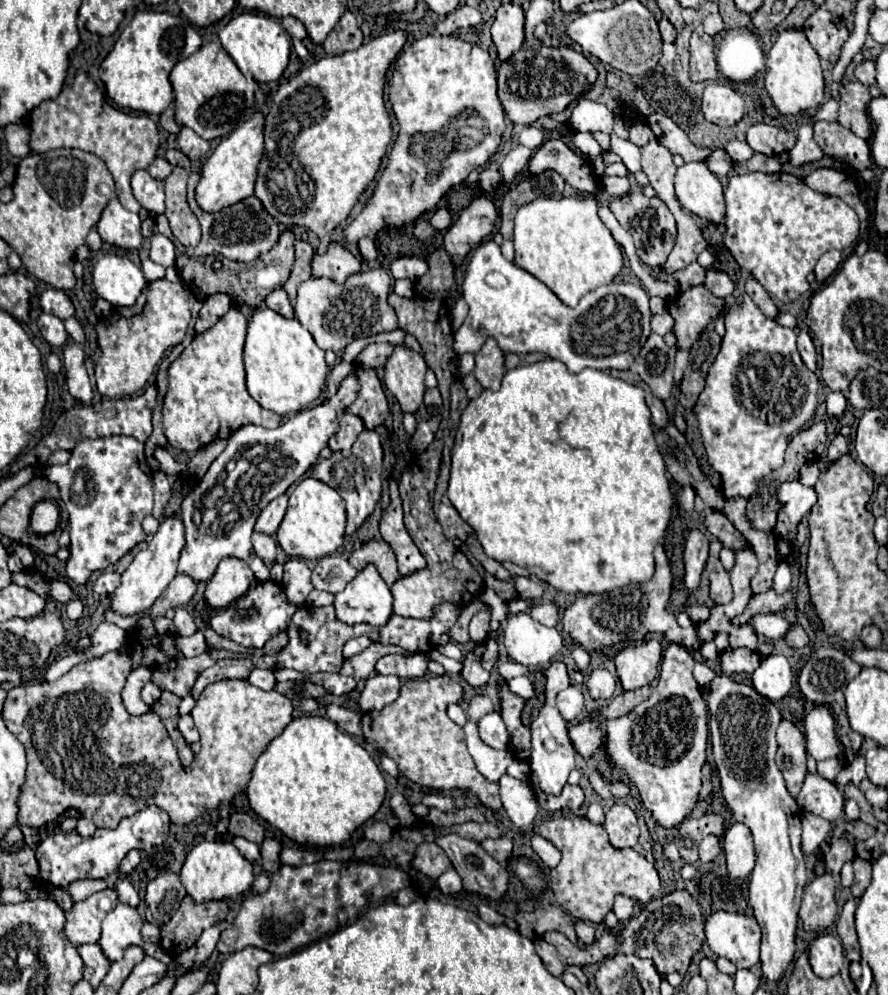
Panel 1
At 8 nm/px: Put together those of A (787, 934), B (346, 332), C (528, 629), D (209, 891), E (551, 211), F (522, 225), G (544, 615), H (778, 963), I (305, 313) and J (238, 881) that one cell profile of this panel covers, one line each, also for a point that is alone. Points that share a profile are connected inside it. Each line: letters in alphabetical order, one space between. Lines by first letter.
A H
B I
C
D J
E F
G

